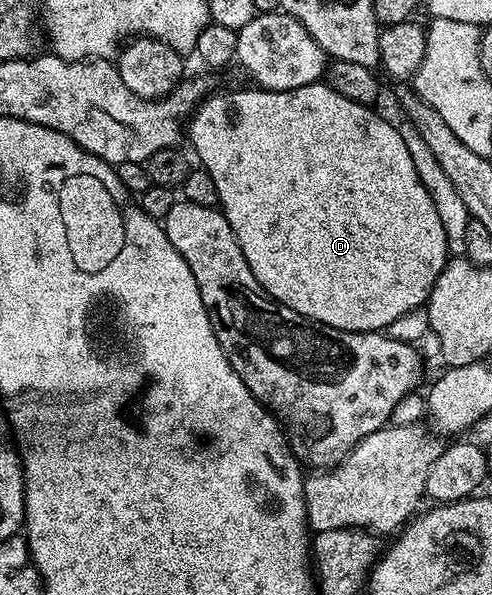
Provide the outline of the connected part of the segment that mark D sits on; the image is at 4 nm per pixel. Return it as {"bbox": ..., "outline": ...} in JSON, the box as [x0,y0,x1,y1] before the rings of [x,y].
{"bbox":[186,82,450,332],"outline":[[[317,82],[317,83],[314,83],[314,84],[307,84],[307,85],[306,85],[306,86],[302,86],[302,87],[301,87],[301,88],[295,88],[295,89],[294,89],[294,90],[286,90],[286,91],[285,91],[285,92],[269,92],[269,91],[268,91],[268,89],[266,89],[266,88],[261,88],[261,87],[259,87],[259,86],[247,86],[247,87],[248,87],[248,88],[244,88],[244,89],[242,89],[242,90],[241,90],[241,92],[220,92],[220,93],[218,93],[218,94],[217,94],[217,96],[215,96],[215,94],[209,94],[209,95],[207,95],[207,96],[205,96],[205,97],[204,97],[204,99],[203,99],[203,100],[201,100],[201,101],[200,101],[200,103],[199,103],[199,104],[197,104],[197,105],[196,105],[196,111],[195,111],[195,112],[193,112],[193,113],[192,113],[192,115],[191,115],[191,117],[190,117],[190,119],[189,119],[189,120],[188,120],[188,121],[187,121],[187,124],[186,124],[186,136],[187,136],[187,139],[188,139],[188,136],[189,136],[189,138],[190,138],[190,139],[192,139],[192,148],[193,148],[193,149],[192,149],[192,148],[191,148],[191,151],[192,151],[192,152],[193,152],[193,153],[194,153],[194,156],[195,156],[195,152],[194,152],[194,151],[196,151],[196,156],[197,156],[197,158],[198,158],[198,159],[200,159],[200,160],[197,160],[197,161],[198,161],[198,164],[199,164],[199,167],[202,167],[202,168],[205,168],[205,169],[206,169],[206,171],[207,171],[207,172],[208,172],[208,173],[209,173],[209,174],[210,174],[210,178],[214,178],[214,186],[218,186],[218,198],[219,198],[219,199],[220,199],[220,203],[219,203],[219,205],[218,205],[218,208],[219,208],[219,211],[221,211],[221,212],[223,212],[223,213],[224,213],[224,216],[225,216],[225,218],[226,218],[226,219],[227,219],[227,220],[228,220],[228,221],[229,221],[229,222],[230,222],[230,230],[234,230],[234,238],[238,238],[238,246],[239,246],[239,247],[240,247],[240,249],[241,249],[241,250],[242,250],[242,254],[243,254],[243,255],[244,255],[244,257],[245,257],[245,258],[246,258],[246,262],[247,262],[247,263],[248,263],[248,265],[249,265],[249,266],[250,266],[250,270],[251,270],[251,271],[252,271],[252,273],[253,273],[253,274],[254,274],[254,278],[255,278],[255,279],[256,279],[256,281],[258,281],[258,283],[259,283],[259,284],[260,284],[260,285],[261,285],[261,286],[262,286],[262,290],[263,290],[263,291],[264,291],[264,292],[265,292],[265,294],[267,294],[267,296],[269,296],[269,298],[271,298],[271,300],[276,300],[276,301],[277,301],[277,302],[279,302],[279,304],[281,304],[281,305],[282,305],[282,306],[290,306],[290,310],[294,310],[294,311],[295,311],[295,312],[297,312],[297,313],[298,313],[298,314],[302,314],[302,315],[303,315],[303,316],[305,316],[305,317],[306,317],[306,318],[310,318],[310,319],[311,319],[311,320],[313,320],[313,321],[314,321],[314,322],[322,322],[322,323],[323,323],[323,324],[325,324],[325,325],[326,325],[326,326],[334,326],[334,327],[335,327],[335,328],[337,328],[337,329],[338,329],[338,330],[346,330],[346,331],[347,331],[347,332],[379,332],[379,331],[381,331],[381,330],[388,330],[388,329],[391,329],[391,328],[388,328],[388,327],[390,327],[390,326],[391,326],[391,324],[392,324],[392,323],[394,323],[394,322],[395,322],[395,320],[400,320],[400,319],[402,319],[402,318],[403,318],[403,316],[404,316],[404,315],[406,315],[406,314],[407,314],[407,312],[412,312],[412,311],[414,311],[414,310],[415,310],[415,308],[418,308],[418,310],[420,310],[420,309],[423,309],[423,308],[424,308],[424,307],[425,307],[425,305],[426,305],[426,303],[428,303],[428,295],[429,295],[429,294],[431,294],[431,291],[432,291],[432,290],[434,290],[434,284],[435,284],[435,283],[436,283],[436,282],[437,282],[437,281],[438,281],[438,276],[439,276],[439,275],[440,275],[440,274],[442,274],[442,270],[443,270],[443,268],[444,268],[444,267],[445,267],[445,266],[447,266],[447,264],[448,264],[448,261],[449,261],[449,259],[450,259],[450,252],[448,252],[448,232],[447,232],[447,230],[446,230],[446,229],[444,229],[444,220],[443,220],[443,218],[442,218],[442,217],[440,217],[440,208],[439,208],[439,206],[438,206],[438,205],[436,205],[436,200],[435,200],[435,198],[434,198],[434,197],[432,197],[432,196],[431,196],[431,194],[430,194],[430,193],[428,193],[428,188],[427,188],[427,186],[426,186],[426,185],[424,185],[424,180],[423,180],[423,178],[422,178],[422,177],[420,177],[420,172],[419,172],[419,170],[418,170],[418,169],[416,169],[416,160],[415,160],[415,158],[414,158],[414,157],[412,157],[412,152],[411,152],[411,150],[410,150],[410,149],[408,149],[408,144],[407,144],[407,142],[406,142],[406,141],[404,141],[404,136],[403,136],[403,134],[402,134],[402,133],[400,133],[400,132],[399,132],[399,130],[398,130],[398,129],[396,129],[396,128],[395,128],[395,126],[394,126],[394,125],[392,125],[392,124],[391,124],[391,122],[390,122],[390,121],[388,121],[388,120],[383,120],[383,118],[382,118],[382,117],[380,117],[380,116],[379,116],[379,114],[378,114],[378,113],[376,113],[376,112],[375,112],[375,111],[376,111],[376,110],[377,110],[377,109],[376,109],[376,108],[375,108],[375,107],[372,107],[372,106],[369,106],[369,105],[366,105],[366,104],[359,104],[359,103],[358,103],[358,102],[350,102],[350,98],[342,98],[342,94],[338,94],[338,90],[334,90],[334,89],[333,89],[333,88],[331,88],[331,86],[330,86],[330,85],[328,85],[328,83],[327,83],[327,82]]]}

